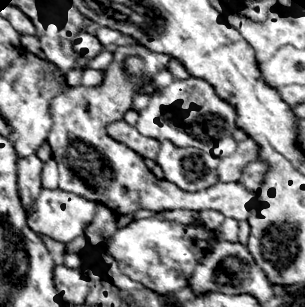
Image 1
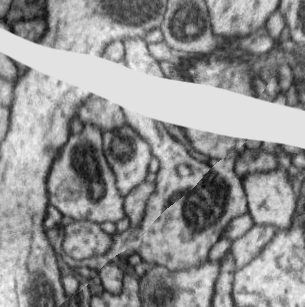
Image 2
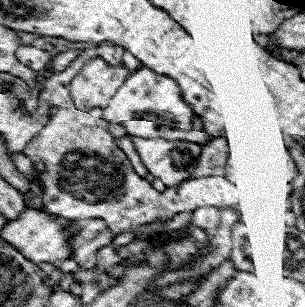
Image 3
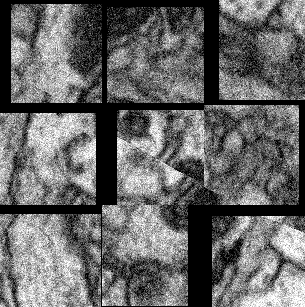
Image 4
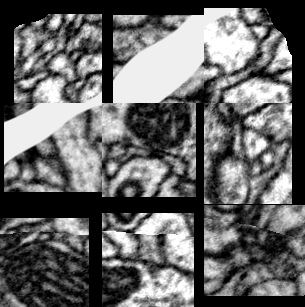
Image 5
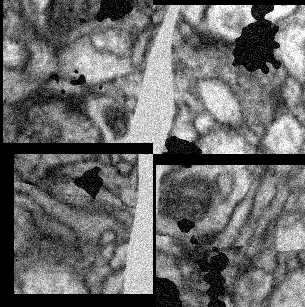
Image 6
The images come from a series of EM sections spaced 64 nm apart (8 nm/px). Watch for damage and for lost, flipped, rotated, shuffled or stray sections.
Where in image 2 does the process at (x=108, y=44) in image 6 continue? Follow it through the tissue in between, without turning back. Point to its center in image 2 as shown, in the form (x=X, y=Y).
(x=115, y=53)

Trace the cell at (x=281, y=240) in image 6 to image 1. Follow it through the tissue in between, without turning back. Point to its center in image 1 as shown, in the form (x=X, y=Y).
(x=63, y=216)

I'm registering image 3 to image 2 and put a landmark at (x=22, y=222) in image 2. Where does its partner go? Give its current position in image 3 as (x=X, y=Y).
(x=138, y=34)

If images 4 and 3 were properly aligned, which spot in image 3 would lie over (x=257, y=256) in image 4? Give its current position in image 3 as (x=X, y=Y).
(x=20, y=196)

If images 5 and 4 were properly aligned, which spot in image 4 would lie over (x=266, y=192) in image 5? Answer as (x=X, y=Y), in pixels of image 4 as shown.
(x=80, y=271)

